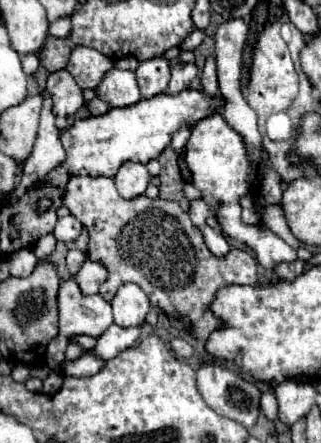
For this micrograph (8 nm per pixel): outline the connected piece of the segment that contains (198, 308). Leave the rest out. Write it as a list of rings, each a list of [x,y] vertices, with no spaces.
[[[73,176],[73,178],[69,178],[61,200],[63,200],[63,206],[69,208],[69,212],[89,230],[87,258],[93,262],[101,262],[107,268],[107,280],[103,282],[99,296],[103,296],[109,302],[115,296],[115,292],[119,290],[119,286],[123,286],[127,282],[135,282],[149,296],[151,304],[165,312],[165,316],[169,318],[173,328],[183,330],[193,338],[205,340],[215,328],[221,326],[221,320],[217,320],[209,310],[209,304],[213,302],[215,292],[219,288],[229,286],[229,284],[255,284],[257,282],[257,274],[255,274],[257,262],[251,256],[251,252],[229,250],[227,256],[223,256],[223,258],[215,256],[205,246],[201,230],[189,220],[189,214],[185,210],[181,210],[181,206],[177,202],[169,202],[163,198],[151,200],[147,196],[125,200],[117,192],[113,178],[105,178],[105,176],[99,176],[99,178]]]

